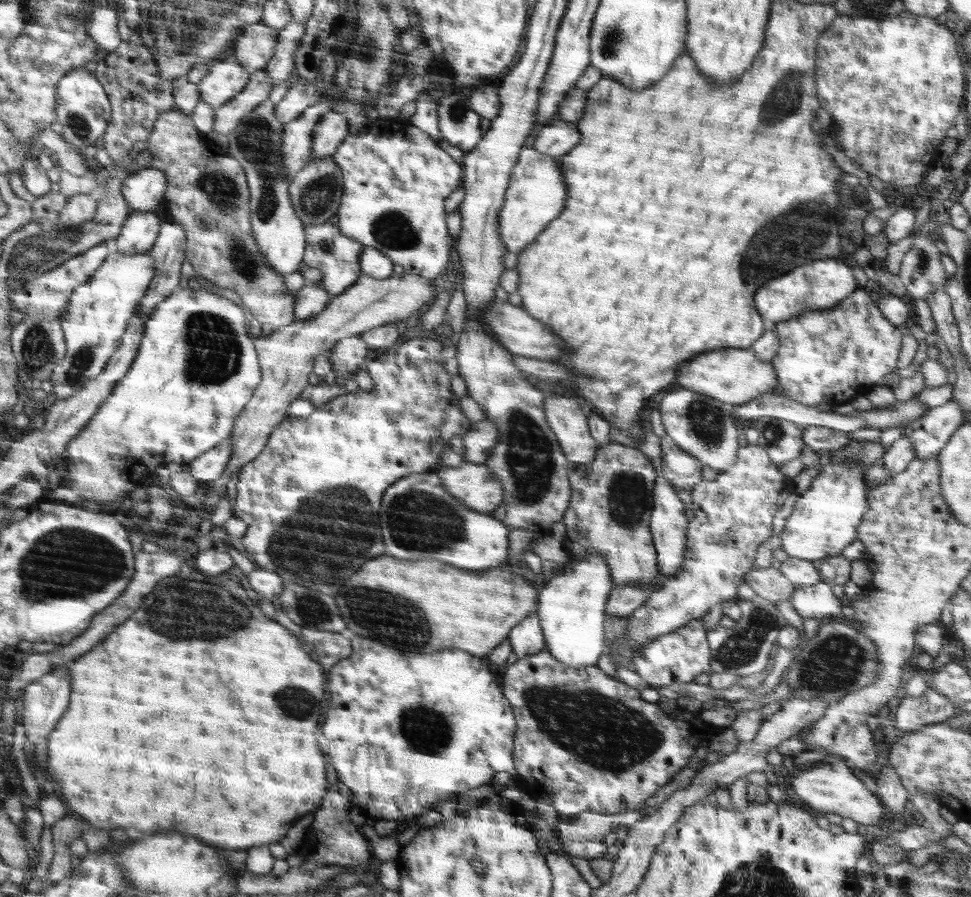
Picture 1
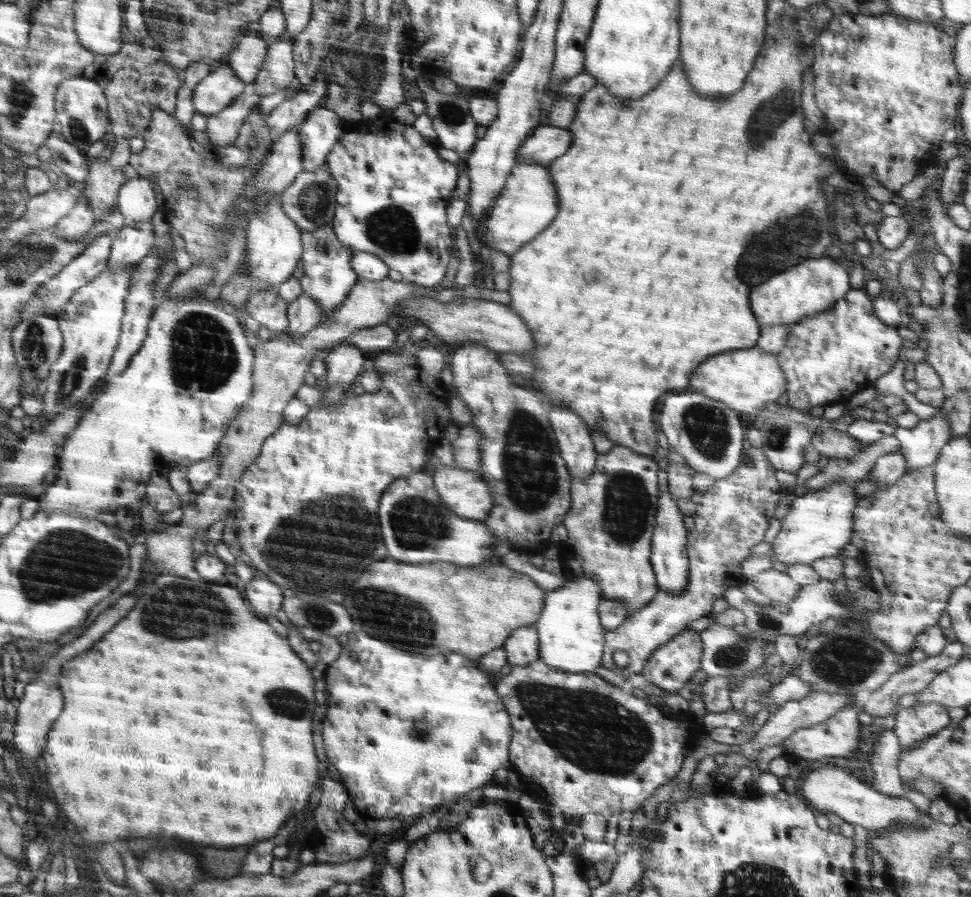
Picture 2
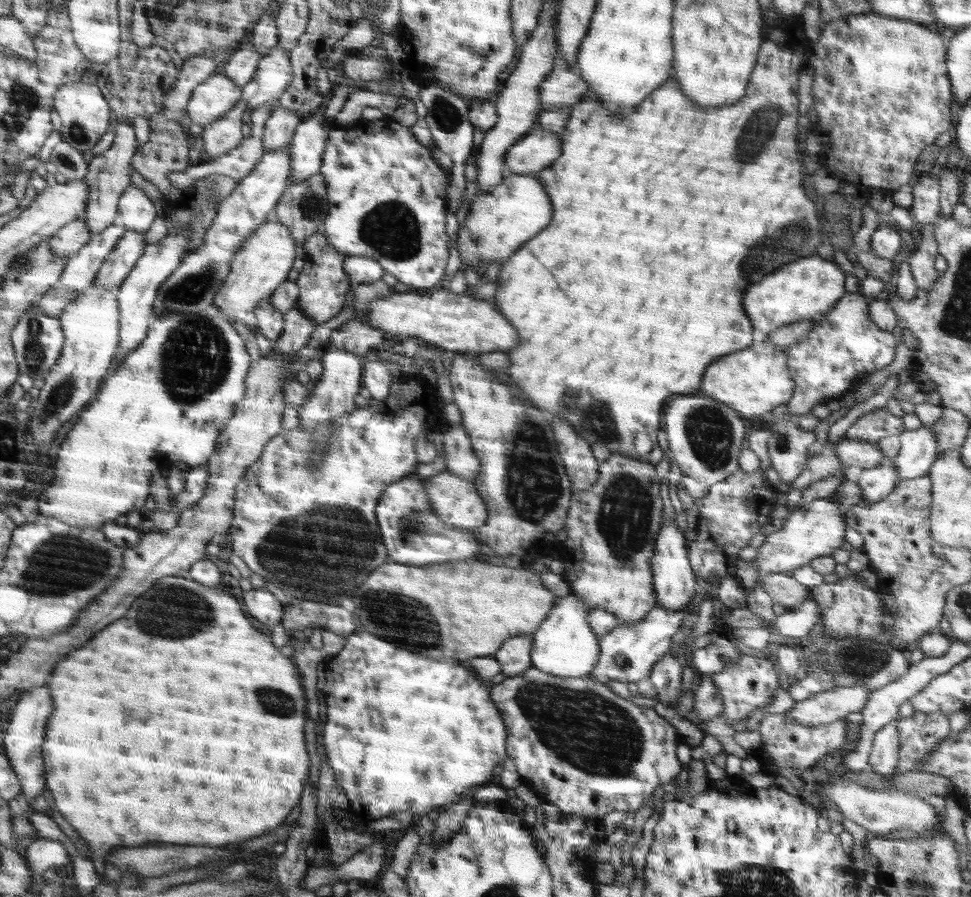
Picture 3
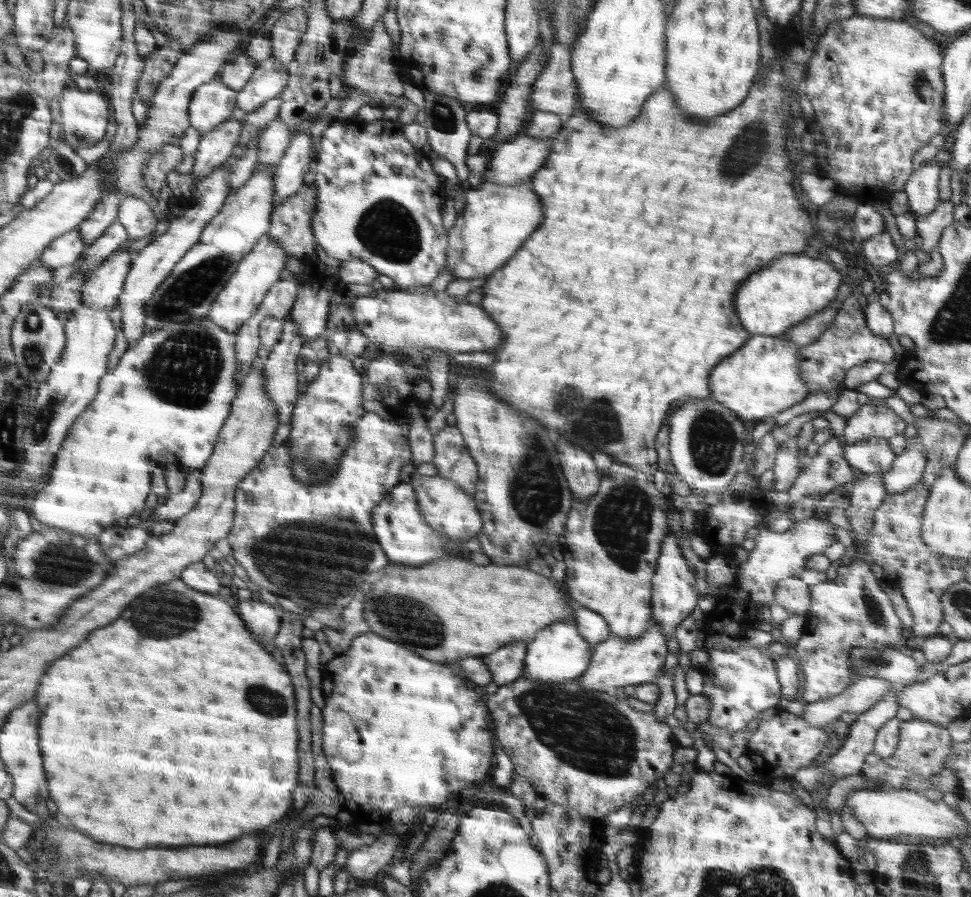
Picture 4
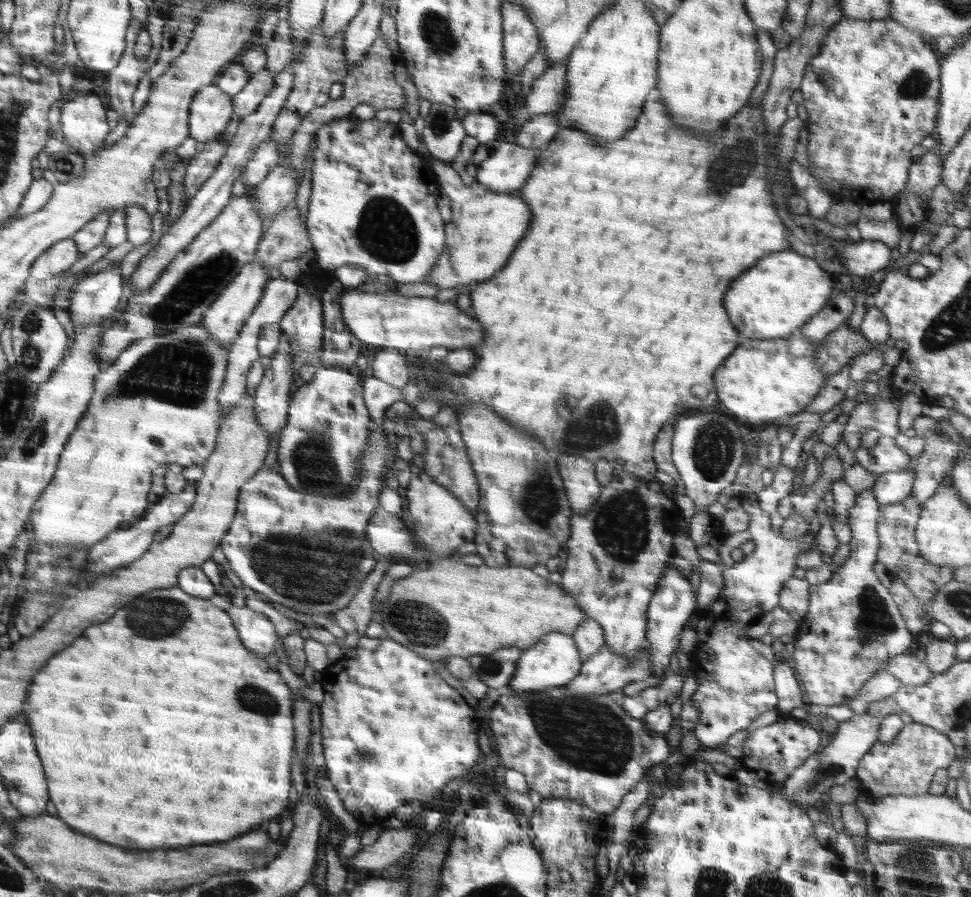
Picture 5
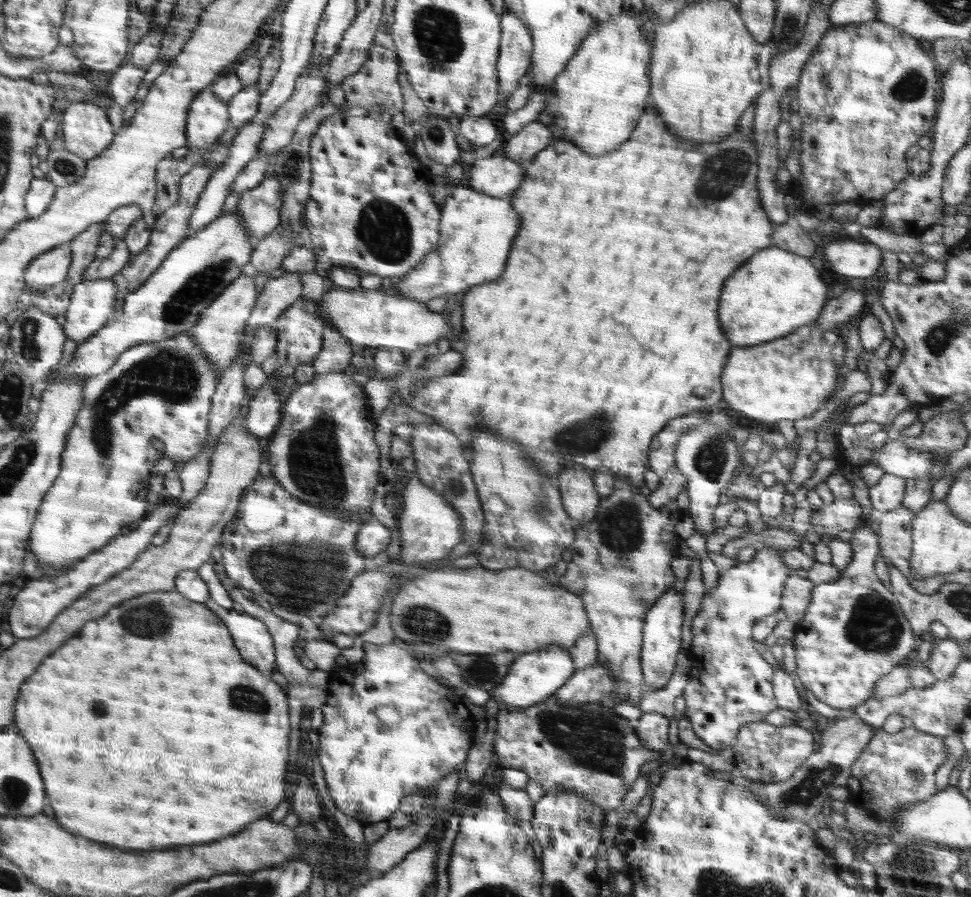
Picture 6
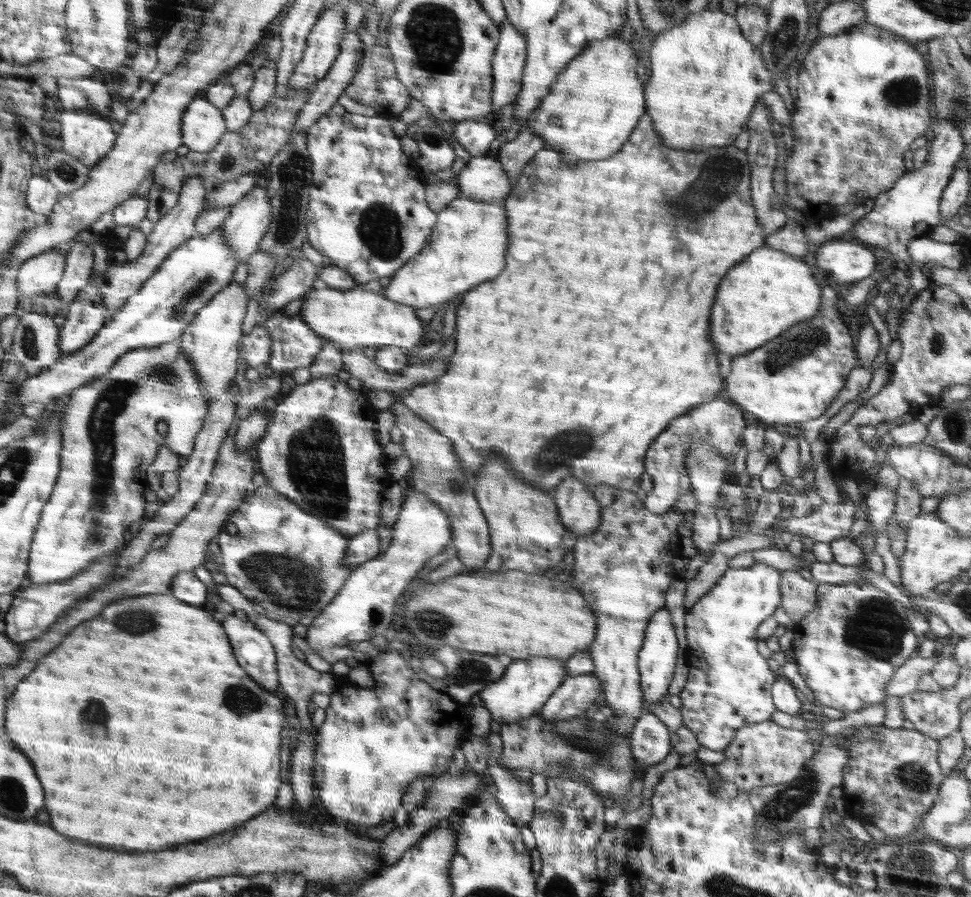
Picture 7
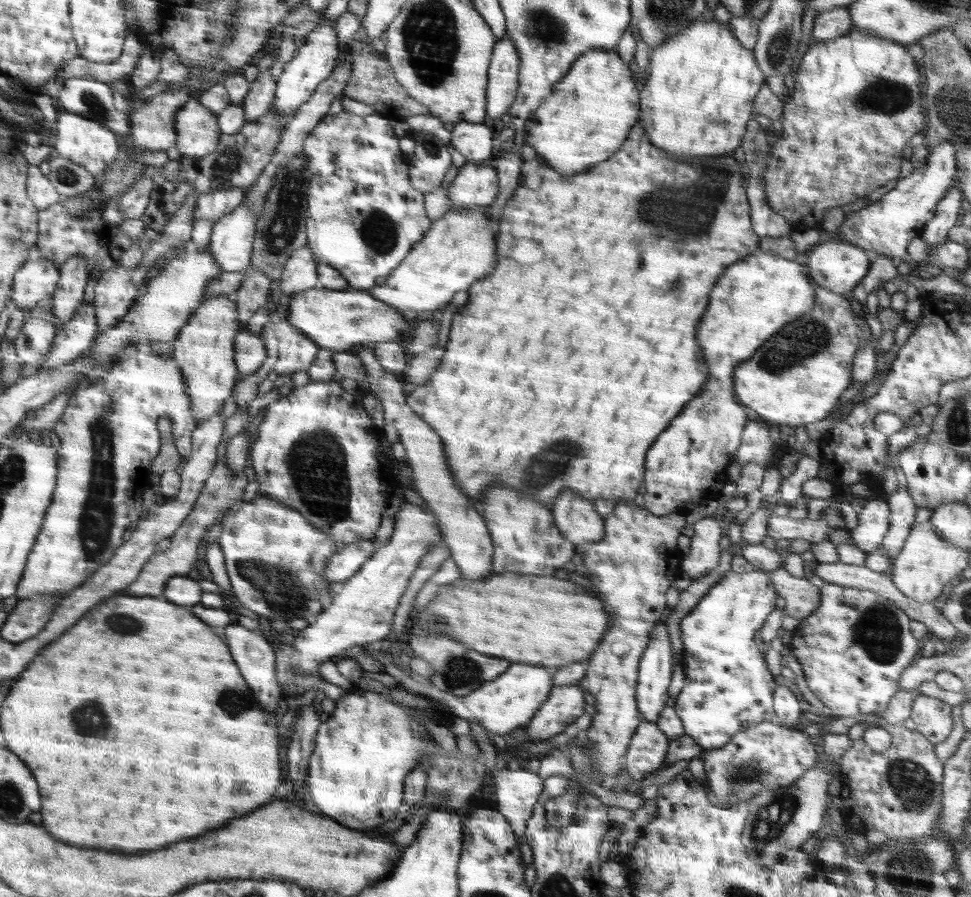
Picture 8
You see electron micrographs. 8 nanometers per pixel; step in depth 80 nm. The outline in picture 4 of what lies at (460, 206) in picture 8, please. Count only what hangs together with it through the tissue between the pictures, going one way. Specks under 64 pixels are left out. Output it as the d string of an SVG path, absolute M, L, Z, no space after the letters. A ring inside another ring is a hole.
M520 134L499 146L492 161L487 163L484 180L495 185L527 182L546 164L550 149L550 140Z

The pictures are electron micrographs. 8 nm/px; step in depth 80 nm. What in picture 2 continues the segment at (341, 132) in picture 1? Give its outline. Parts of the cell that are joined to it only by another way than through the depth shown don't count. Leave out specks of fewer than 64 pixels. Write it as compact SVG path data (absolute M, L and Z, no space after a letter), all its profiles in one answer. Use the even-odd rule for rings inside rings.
M326 106L314 108L299 124L299 134L302 135L305 156L303 158L303 170L314 172L325 164L328 153L336 142L342 129L346 129L341 123L340 117Z

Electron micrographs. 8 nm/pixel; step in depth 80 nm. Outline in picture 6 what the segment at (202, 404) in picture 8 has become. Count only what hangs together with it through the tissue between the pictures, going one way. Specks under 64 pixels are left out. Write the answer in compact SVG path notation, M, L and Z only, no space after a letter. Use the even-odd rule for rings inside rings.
M241 275L235 278L219 296L203 310L196 325L189 329L188 335L195 336L196 343L203 348L203 354L211 359L215 370L223 373L240 353L243 332L250 320L251 310L258 304L256 285L252 277Z

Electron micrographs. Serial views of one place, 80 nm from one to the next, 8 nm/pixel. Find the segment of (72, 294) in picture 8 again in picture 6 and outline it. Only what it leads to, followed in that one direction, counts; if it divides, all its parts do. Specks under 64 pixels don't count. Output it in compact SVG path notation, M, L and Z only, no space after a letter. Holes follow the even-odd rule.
M104 223L88 226L84 233L81 233L79 237L75 237L70 242L72 262L70 262L67 280L69 284L73 284L73 287L82 283L82 273L90 265L96 265L97 263L94 252L99 245L100 236L104 232L102 230Z

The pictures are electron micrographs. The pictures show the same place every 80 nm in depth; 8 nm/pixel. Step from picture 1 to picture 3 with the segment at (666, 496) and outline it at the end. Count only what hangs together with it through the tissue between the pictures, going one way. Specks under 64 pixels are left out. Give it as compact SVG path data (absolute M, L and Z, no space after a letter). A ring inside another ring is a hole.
M663 515L658 536L655 542L654 556L652 556L653 587L656 603L665 608L666 612L678 612L689 606L695 596L695 590L699 586L698 578L693 573L686 547L684 535L678 529L676 521Z

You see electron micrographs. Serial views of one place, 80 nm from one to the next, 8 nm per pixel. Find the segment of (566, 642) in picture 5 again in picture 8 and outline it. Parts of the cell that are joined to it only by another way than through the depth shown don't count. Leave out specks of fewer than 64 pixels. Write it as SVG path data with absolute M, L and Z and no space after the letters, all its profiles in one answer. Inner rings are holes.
M511 663L498 679L480 686L468 696L456 697L436 690L436 703L442 703L454 717L480 723L490 734L501 737L519 726L526 726L536 715L552 692L554 670L541 664Z

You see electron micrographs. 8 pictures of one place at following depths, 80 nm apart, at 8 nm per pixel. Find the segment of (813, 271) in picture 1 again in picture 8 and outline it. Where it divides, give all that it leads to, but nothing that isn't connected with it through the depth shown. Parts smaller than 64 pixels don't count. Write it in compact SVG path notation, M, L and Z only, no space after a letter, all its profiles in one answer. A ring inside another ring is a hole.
M756 250L746 259L732 264L715 282L710 292L710 302L704 312L704 318L700 318L698 326L698 342L700 350L704 350L704 364L708 364L708 386L700 389L698 394L688 402L661 432L652 446L648 449L645 458L644 470L644 506L656 516L666 516L672 513L687 515L693 508L687 507L687 503L695 502L695 506L702 502L714 500L721 494L721 488L726 479L726 468L735 460L738 445L741 443L744 425L749 421L746 416L746 405L737 400L733 389L733 374L735 368L745 360L748 360L760 349L768 338L778 334L784 325L812 310L815 301L816 284L812 284L807 268L795 262L787 260L775 254Z

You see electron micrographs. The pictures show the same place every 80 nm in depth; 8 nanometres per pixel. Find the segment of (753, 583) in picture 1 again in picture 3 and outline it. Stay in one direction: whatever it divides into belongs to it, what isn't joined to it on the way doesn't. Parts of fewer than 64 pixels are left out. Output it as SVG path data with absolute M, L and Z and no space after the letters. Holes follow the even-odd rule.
M786 573L766 574L763 580L758 580L758 582L761 583L762 588L770 595L774 603L787 609L800 606L809 599L809 588Z

